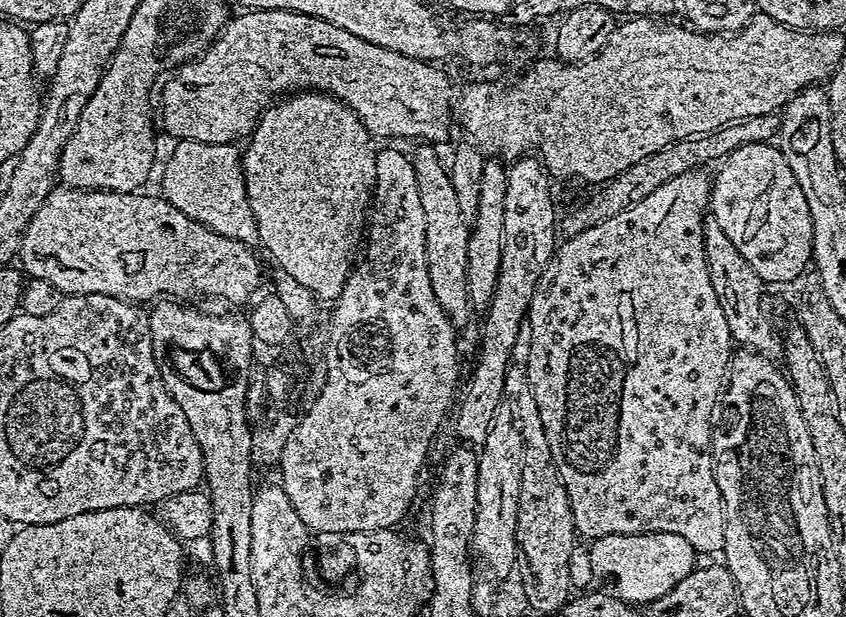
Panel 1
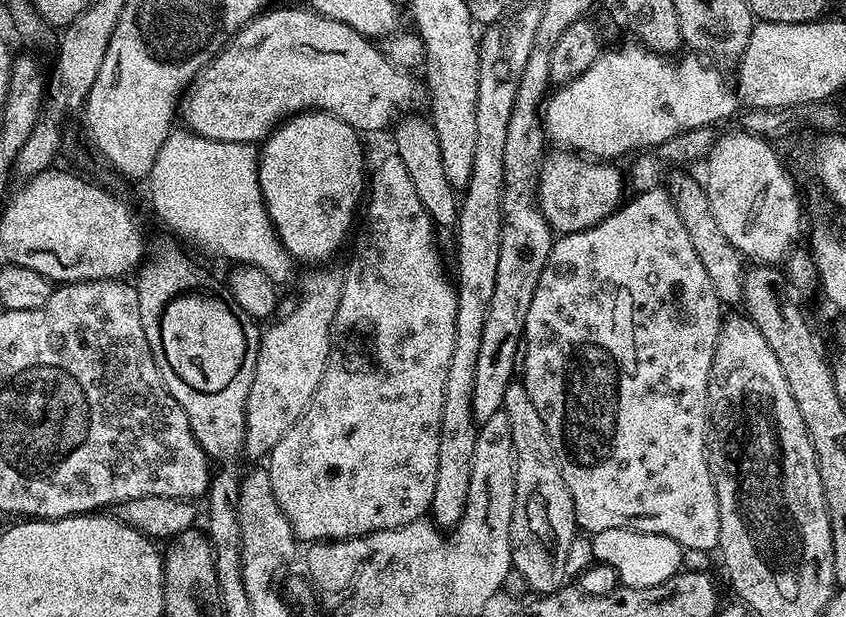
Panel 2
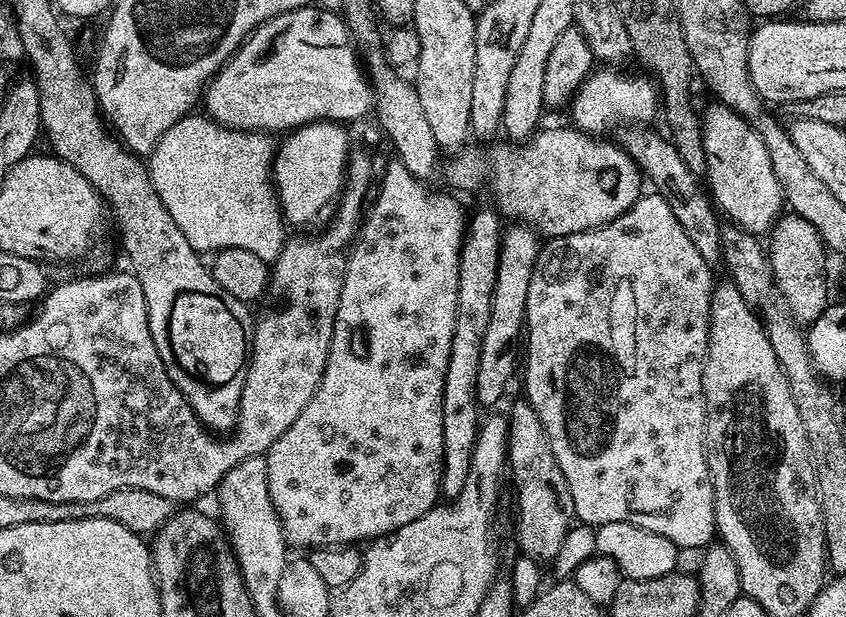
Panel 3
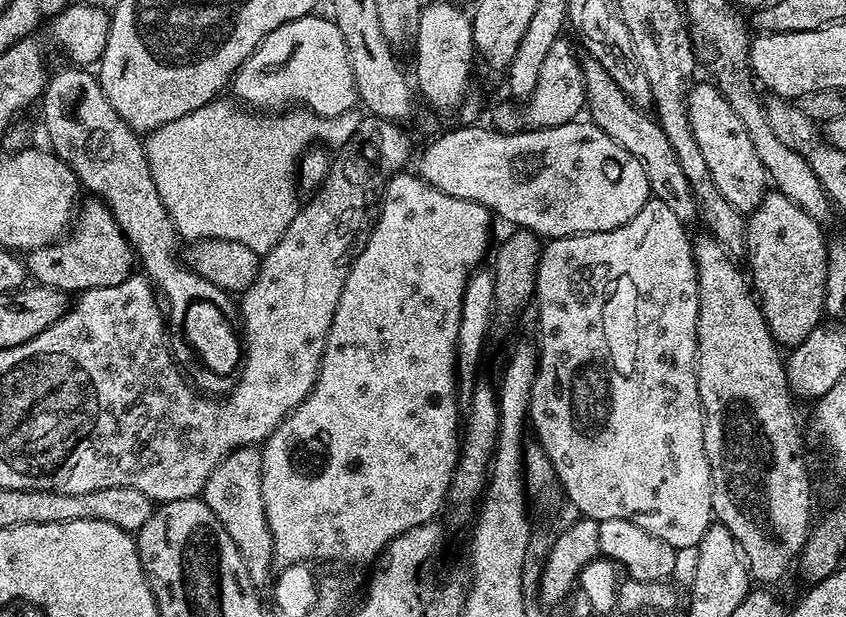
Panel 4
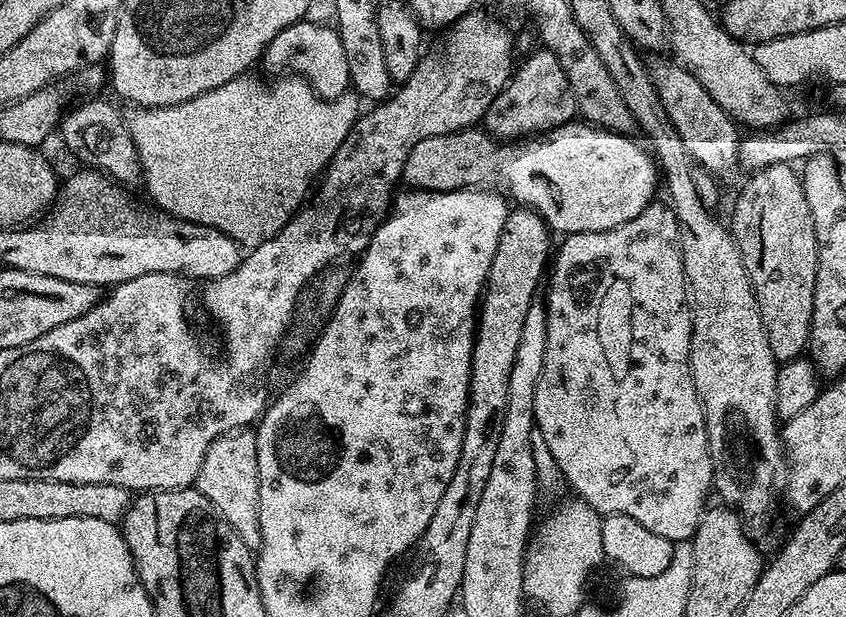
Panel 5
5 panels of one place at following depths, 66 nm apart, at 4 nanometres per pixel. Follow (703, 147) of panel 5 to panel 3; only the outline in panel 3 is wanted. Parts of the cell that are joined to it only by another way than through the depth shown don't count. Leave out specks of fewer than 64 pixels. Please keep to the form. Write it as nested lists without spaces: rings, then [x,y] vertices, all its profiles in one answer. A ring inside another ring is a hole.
[[[717,103],[715,107],[702,116],[706,188],[713,205],[721,213],[724,211],[732,219],[729,221],[745,234],[771,233],[786,203],[783,186],[771,166],[770,154],[749,121],[724,104]]]

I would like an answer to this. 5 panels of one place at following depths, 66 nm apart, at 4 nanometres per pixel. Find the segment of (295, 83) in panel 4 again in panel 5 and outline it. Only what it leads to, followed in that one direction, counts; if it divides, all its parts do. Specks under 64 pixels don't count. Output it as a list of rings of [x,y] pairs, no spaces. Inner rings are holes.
[[[305,18],[298,24],[286,26],[282,34],[278,34],[264,49],[262,65],[269,72],[269,77],[281,75],[283,68],[289,68],[289,73],[303,78],[311,84],[313,90],[326,100],[334,100],[349,91],[348,63],[346,50],[342,50],[340,33],[335,27],[327,28],[324,24],[311,24],[311,19]]]

